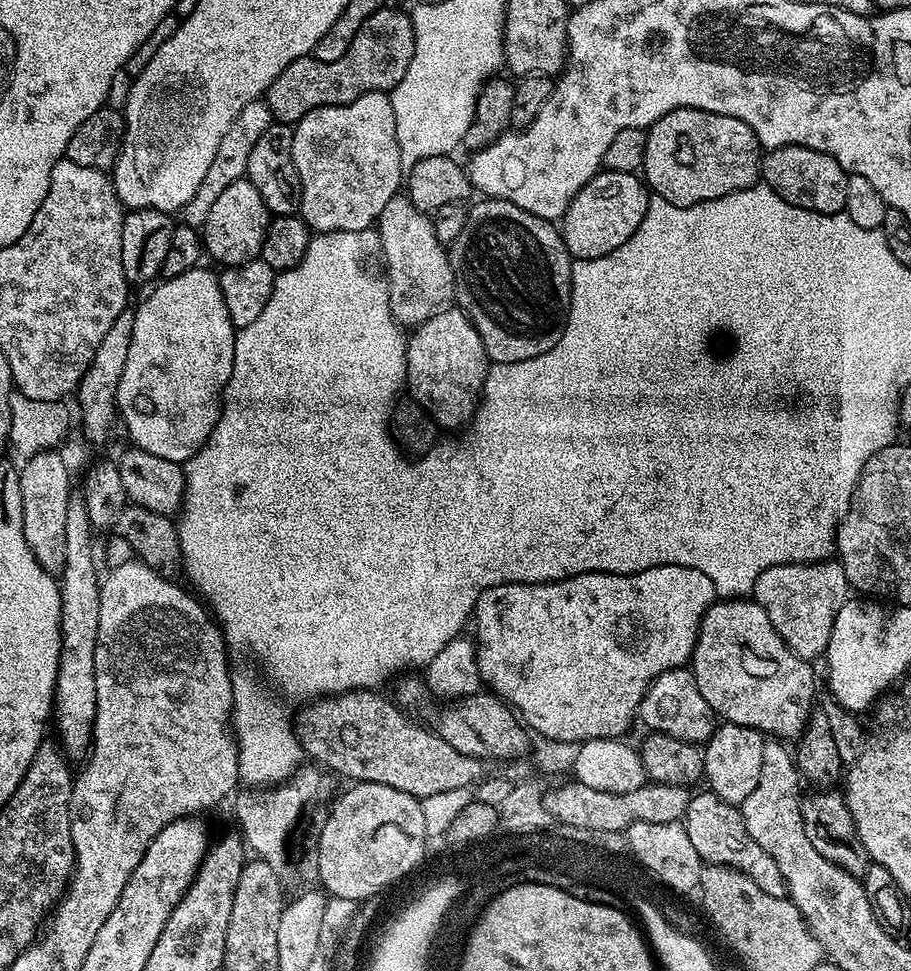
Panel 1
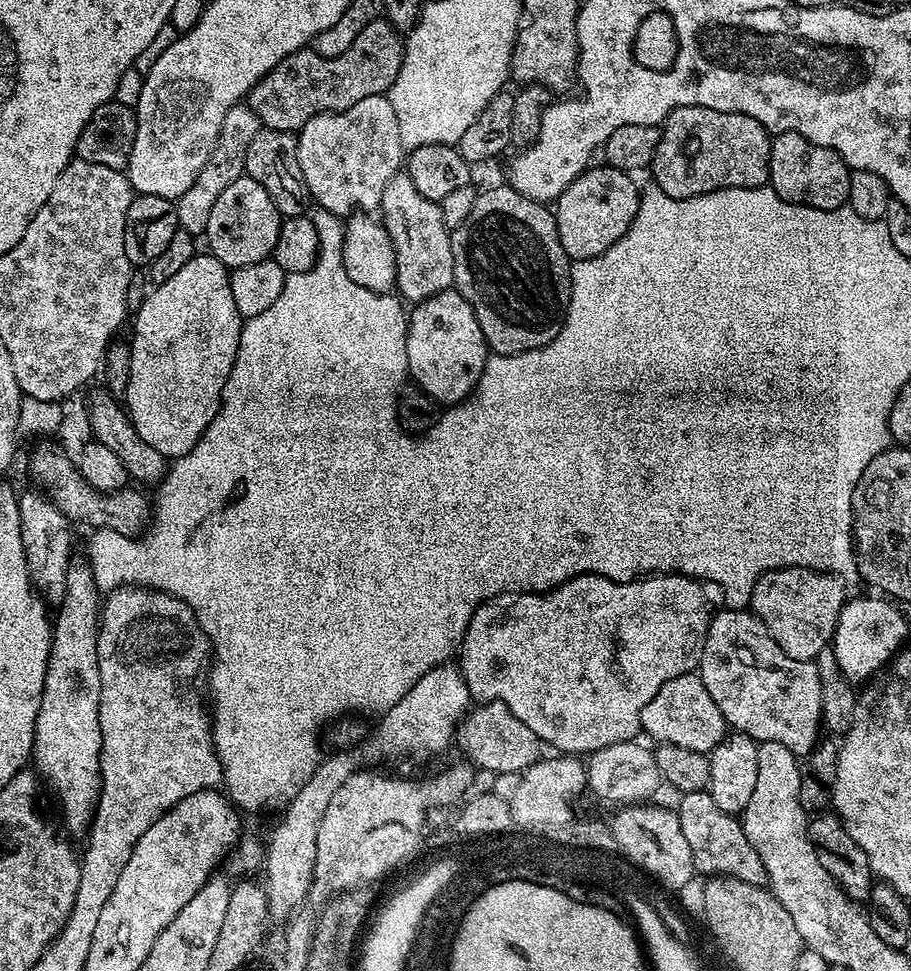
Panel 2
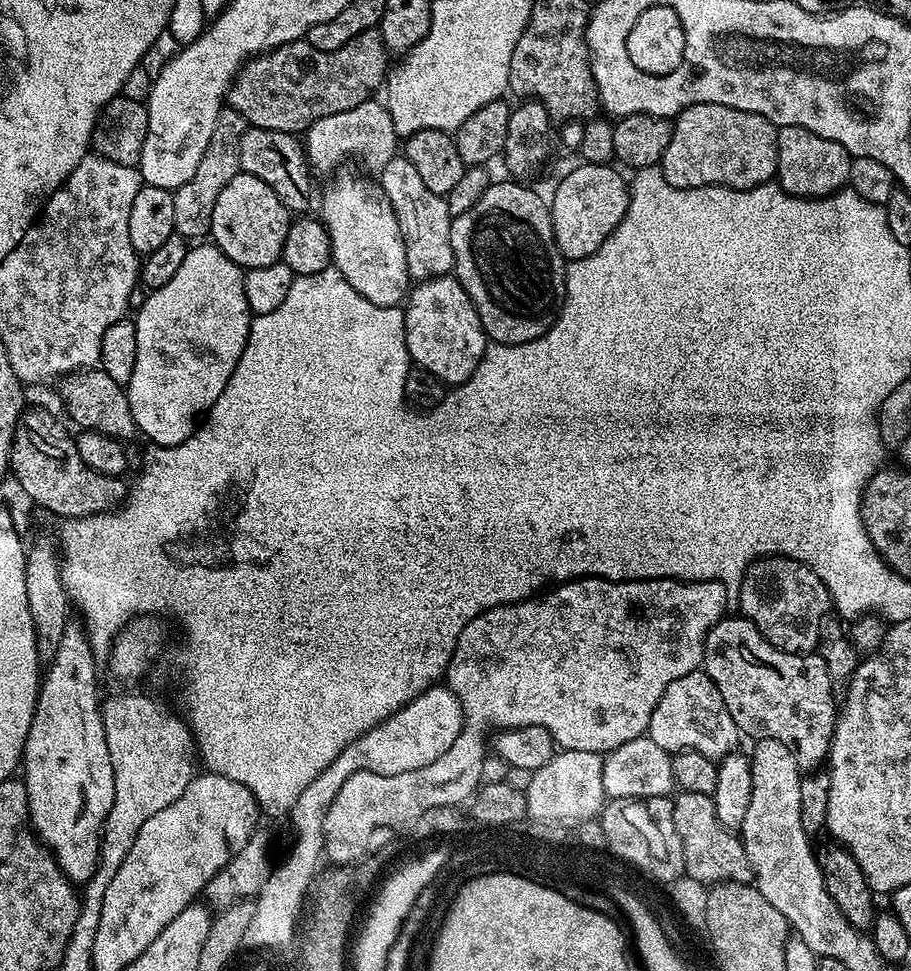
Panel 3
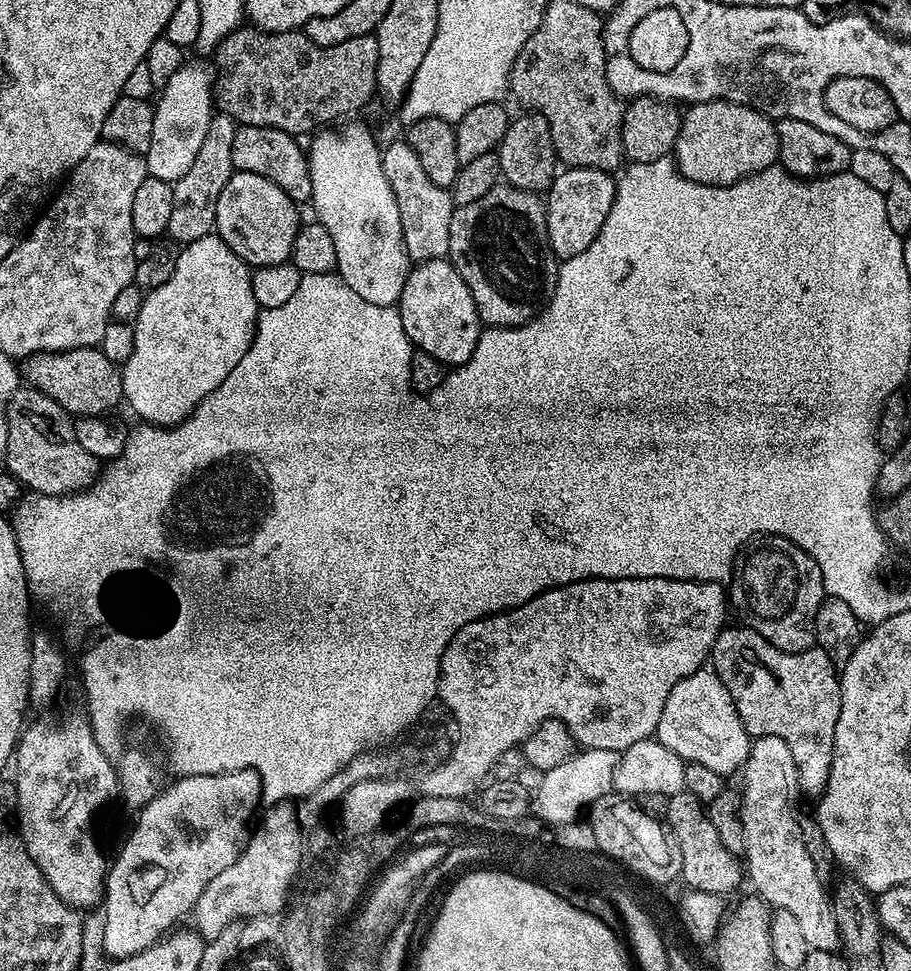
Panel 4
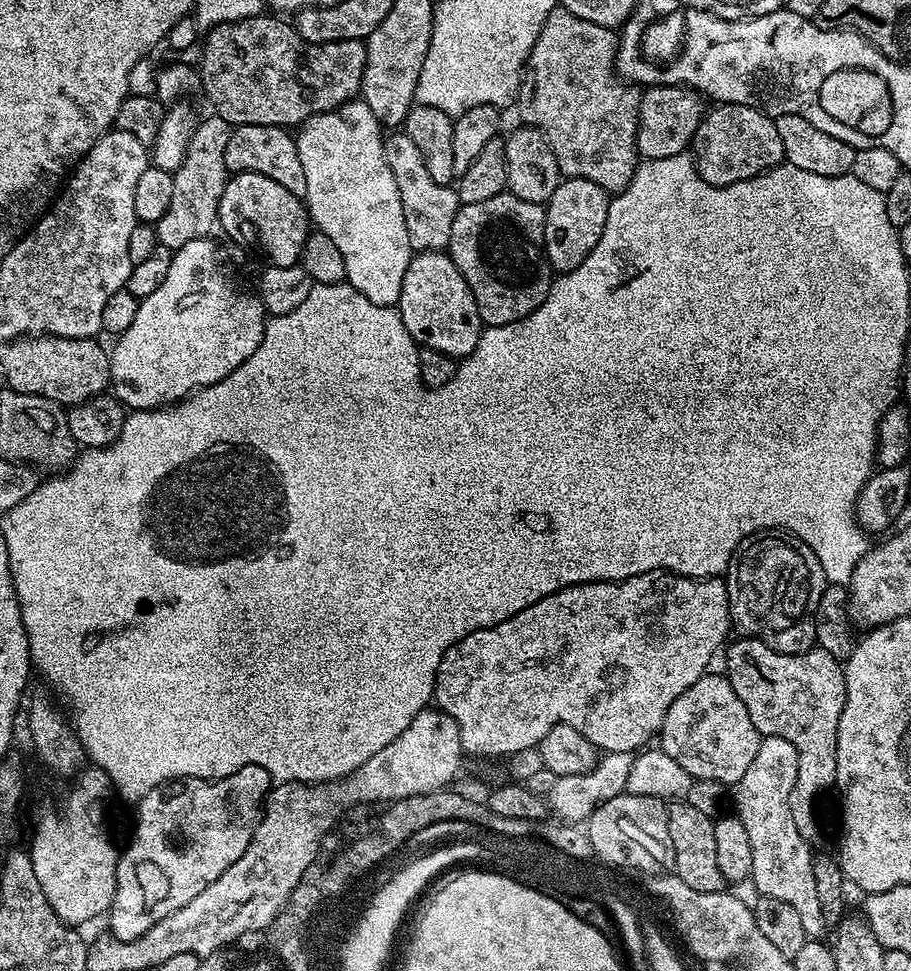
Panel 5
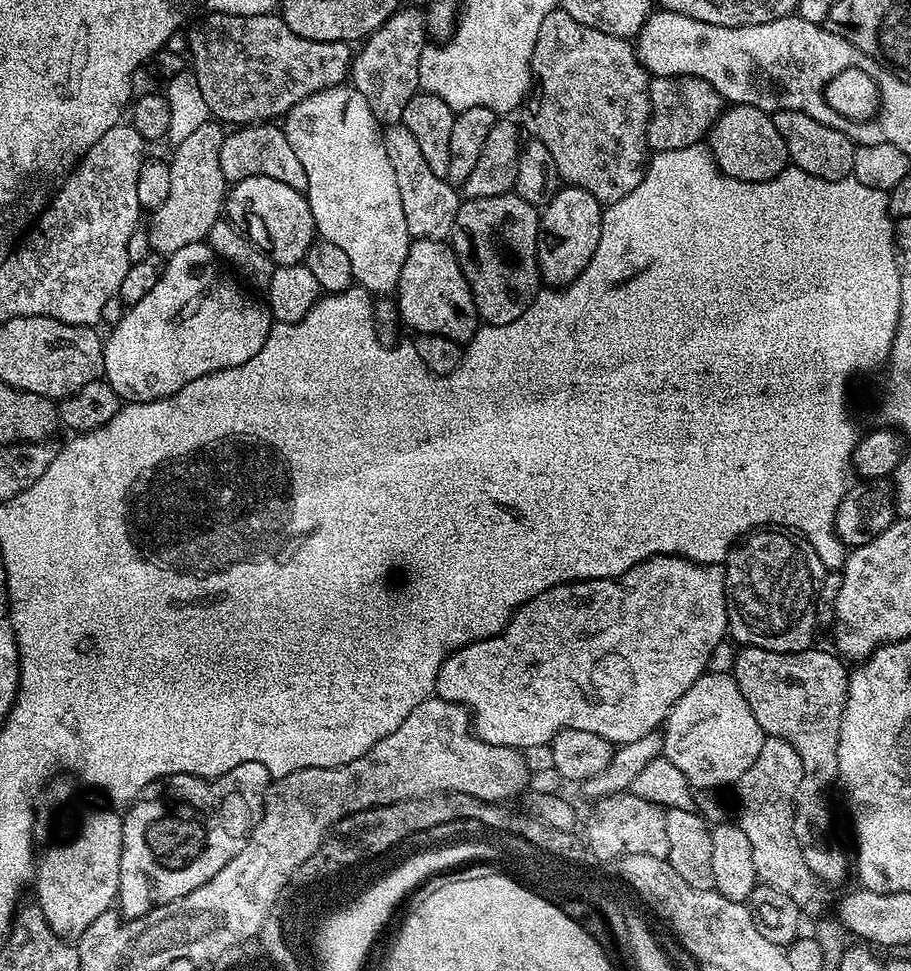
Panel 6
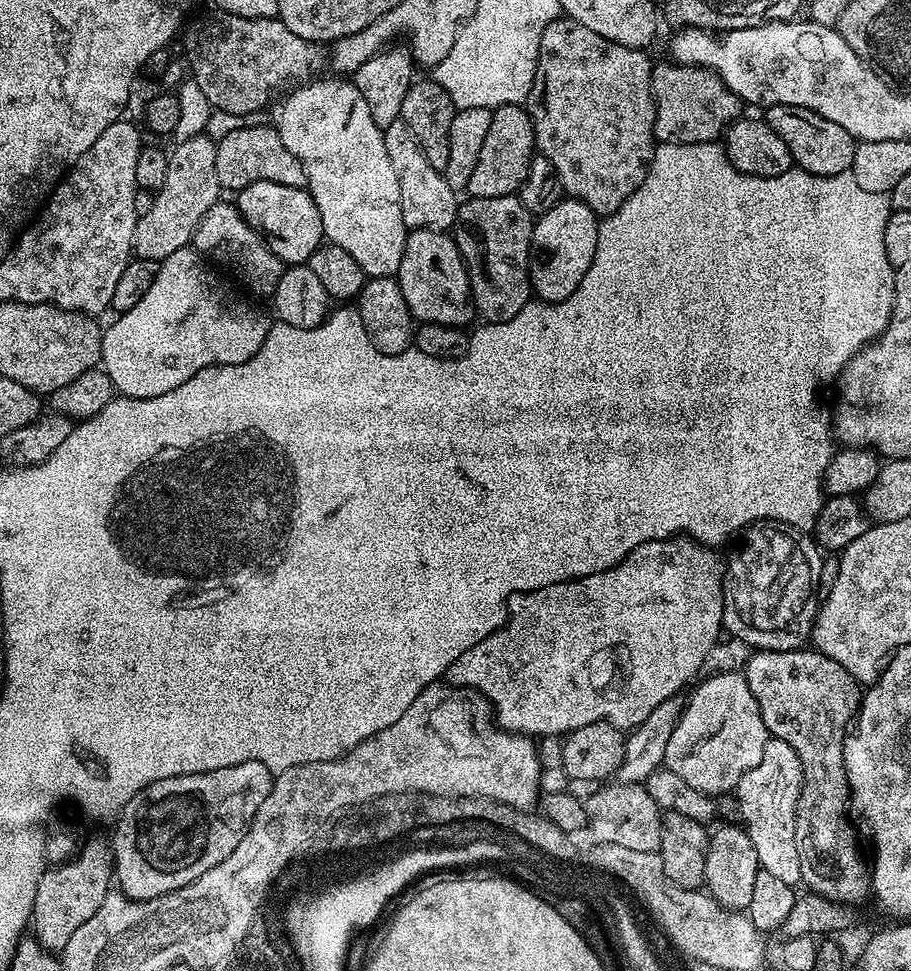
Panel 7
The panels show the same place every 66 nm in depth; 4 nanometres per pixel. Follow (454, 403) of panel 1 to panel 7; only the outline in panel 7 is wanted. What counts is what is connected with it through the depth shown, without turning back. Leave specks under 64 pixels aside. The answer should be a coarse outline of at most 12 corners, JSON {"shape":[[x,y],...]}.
{"shape":[[413,228],[394,275],[413,321],[474,317],[455,239]]}

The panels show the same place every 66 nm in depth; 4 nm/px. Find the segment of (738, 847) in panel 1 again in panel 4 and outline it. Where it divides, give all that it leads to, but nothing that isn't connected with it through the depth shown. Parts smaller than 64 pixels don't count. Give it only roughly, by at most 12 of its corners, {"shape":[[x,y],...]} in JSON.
{"shape":[[683,790],[666,819],[682,854],[680,880],[727,897],[746,876],[705,805]]}

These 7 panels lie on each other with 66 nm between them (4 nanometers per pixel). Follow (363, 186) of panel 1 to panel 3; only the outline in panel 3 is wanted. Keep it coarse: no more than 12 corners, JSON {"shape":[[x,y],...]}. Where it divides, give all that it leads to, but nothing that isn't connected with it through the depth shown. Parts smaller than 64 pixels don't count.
{"shape":[[387,103],[318,118],[302,143],[313,173],[397,155]]}

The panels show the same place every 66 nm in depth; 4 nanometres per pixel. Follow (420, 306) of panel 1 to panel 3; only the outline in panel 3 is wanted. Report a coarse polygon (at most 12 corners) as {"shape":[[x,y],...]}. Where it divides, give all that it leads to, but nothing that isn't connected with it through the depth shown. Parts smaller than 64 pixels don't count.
{"shape":[[397,154],[378,173],[413,281],[453,271],[447,199]]}

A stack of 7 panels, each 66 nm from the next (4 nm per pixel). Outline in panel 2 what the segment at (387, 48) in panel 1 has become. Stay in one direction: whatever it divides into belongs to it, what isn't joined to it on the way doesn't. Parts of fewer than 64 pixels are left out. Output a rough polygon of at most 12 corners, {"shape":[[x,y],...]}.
{"shape":[[370,22],[346,54],[301,50],[255,84],[261,125],[299,133],[382,96],[404,40]]}

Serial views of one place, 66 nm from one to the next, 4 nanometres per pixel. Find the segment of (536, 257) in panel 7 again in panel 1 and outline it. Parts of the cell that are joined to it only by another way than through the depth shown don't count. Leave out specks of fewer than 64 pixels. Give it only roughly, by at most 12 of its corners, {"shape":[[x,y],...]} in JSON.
{"shape":[[597,172],[559,225],[573,260],[618,250],[646,218],[635,172]]}

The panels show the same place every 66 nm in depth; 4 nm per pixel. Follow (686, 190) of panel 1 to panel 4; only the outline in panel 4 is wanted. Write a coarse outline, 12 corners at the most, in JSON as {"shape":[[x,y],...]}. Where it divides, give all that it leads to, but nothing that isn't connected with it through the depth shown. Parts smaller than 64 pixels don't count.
{"shape":[[704,101],[674,159],[691,181],[738,184],[779,157],[775,121]]}

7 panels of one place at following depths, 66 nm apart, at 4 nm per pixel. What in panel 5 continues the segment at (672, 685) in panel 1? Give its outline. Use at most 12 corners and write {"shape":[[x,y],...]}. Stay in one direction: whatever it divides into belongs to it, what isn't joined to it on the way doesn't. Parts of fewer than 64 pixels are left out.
{"shape":[[727,675],[674,698],[658,744],[735,786],[762,737]]}

